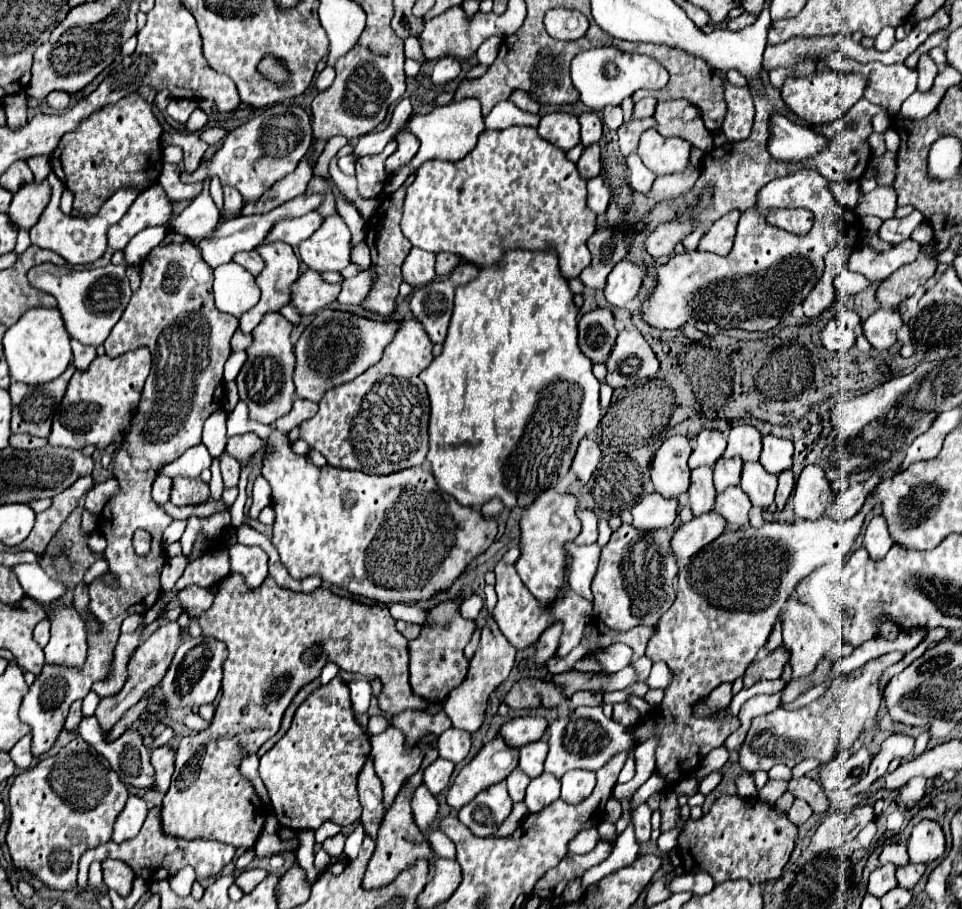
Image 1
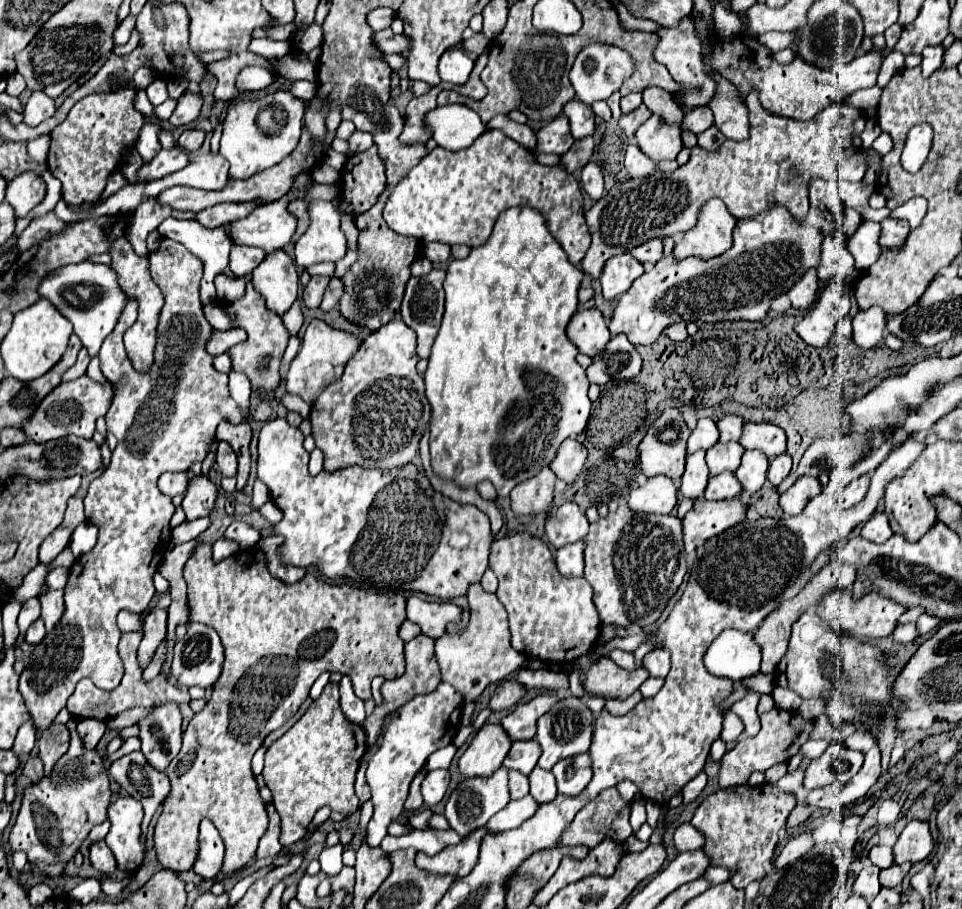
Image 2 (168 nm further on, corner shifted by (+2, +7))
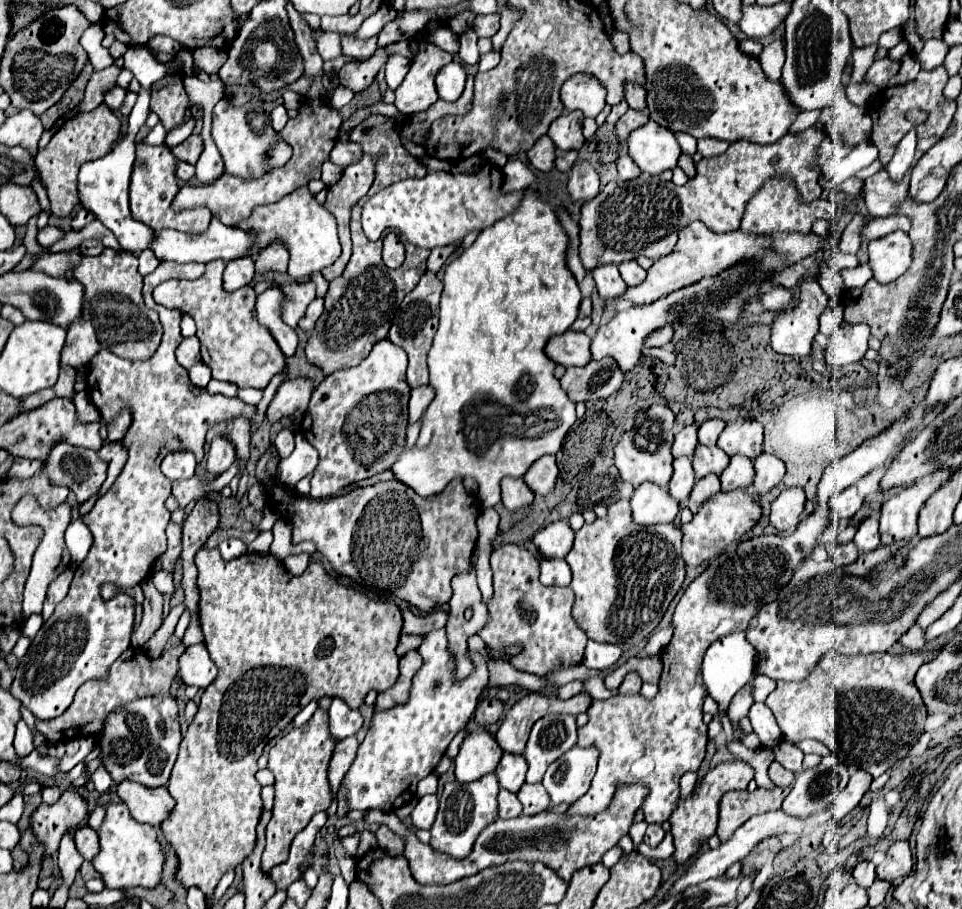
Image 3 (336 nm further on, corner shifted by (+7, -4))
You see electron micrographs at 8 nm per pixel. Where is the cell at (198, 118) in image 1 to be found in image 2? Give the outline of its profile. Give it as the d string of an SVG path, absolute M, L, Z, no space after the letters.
M184 91L184 95L182 95L180 101L178 101L176 111L172 113L172 117L170 117L168 121L170 121L170 125L174 125L174 127L190 125L190 123L194 123L194 121L198 119L200 109L202 109L202 99L200 99L196 93Z

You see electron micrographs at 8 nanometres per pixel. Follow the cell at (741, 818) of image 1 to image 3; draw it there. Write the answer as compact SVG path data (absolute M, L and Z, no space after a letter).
M775 786L771 790L757 788L753 792L741 790L741 792L727 792L721 800L719 808L719 824L717 824L717 836L721 842L729 840L733 832L749 820L749 816L771 812L781 808L783 796L789 794L789 788Z

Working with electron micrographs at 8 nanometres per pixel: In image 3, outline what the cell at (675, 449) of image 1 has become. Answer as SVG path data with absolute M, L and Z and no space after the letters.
M653 404L647 410L635 412L633 420L635 420L633 432L623 434L619 444L615 444L613 448L619 476L625 482L631 482L633 486L639 486L643 482L655 482L659 486L667 486L669 476L673 476L673 468L671 468L673 456L669 452L673 444L673 422L675 422L673 412L669 410L669 406Z

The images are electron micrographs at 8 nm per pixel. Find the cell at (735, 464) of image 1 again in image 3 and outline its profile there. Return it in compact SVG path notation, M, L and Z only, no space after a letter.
M697 446L695 454L693 454L693 470L695 476L707 476L709 472L719 474L725 470L725 464L729 462L729 456L725 452L721 452L717 446Z

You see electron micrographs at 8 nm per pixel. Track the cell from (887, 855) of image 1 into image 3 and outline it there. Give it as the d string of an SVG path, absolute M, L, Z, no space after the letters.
M867 860L859 862L859 864L853 868L853 878L855 878L855 882L857 882L859 886L869 888L869 886L875 882L875 866L873 866L873 862L867 862Z

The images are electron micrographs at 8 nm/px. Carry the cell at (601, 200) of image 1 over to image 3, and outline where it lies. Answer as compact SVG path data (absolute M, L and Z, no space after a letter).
M577 160L569 172L569 194L573 200L591 200L599 192L599 174L597 170L585 162Z

